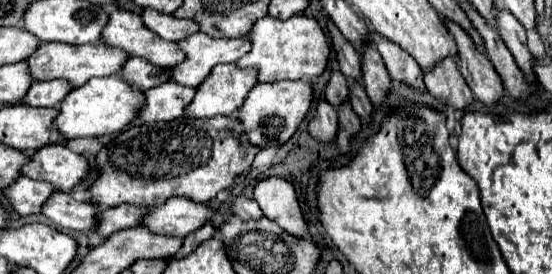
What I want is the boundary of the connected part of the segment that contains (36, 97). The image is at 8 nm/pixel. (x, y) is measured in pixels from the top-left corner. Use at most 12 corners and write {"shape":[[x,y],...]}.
{"shape":[[37,81],[23,103],[57,107],[75,85],[69,81]]}

